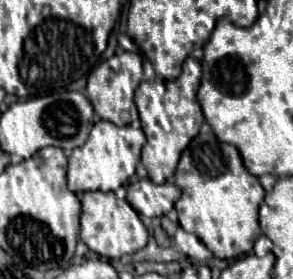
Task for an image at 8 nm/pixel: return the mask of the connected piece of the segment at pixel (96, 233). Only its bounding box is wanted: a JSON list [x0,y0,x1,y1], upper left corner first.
[81,191,147,259]

